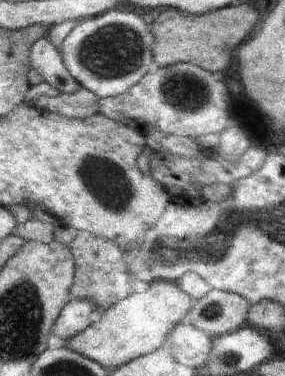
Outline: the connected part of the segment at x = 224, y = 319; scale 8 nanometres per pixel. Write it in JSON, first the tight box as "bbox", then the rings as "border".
{"bbox":[188,290,250,336],"border":[[[210,290],[206,296],[196,300],[188,318],[192,326],[206,326],[210,336],[220,336],[238,330],[246,322],[248,308],[250,304],[238,294]]]}

